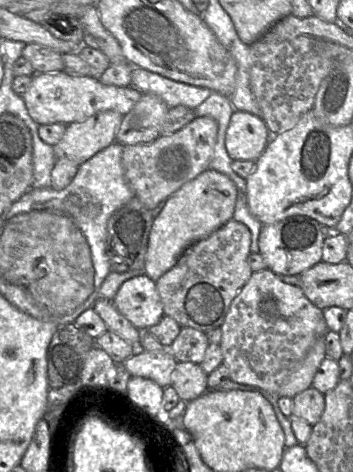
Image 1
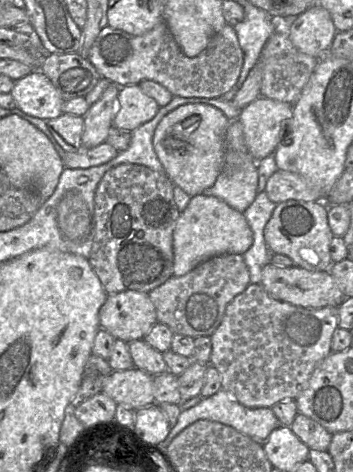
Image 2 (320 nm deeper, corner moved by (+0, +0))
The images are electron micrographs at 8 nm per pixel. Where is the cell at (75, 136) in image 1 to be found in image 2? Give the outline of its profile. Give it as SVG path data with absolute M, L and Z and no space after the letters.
M138 84L121 87L113 128L132 132L152 120L159 109L158 103L146 95Z

